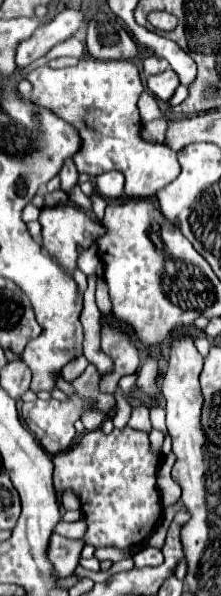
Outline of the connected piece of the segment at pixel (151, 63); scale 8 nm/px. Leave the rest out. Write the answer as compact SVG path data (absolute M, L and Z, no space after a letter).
M147 57L143 61L143 71L147 75L155 75L155 73L163 73L165 69L169 67L169 63L165 59L159 59L159 57Z

